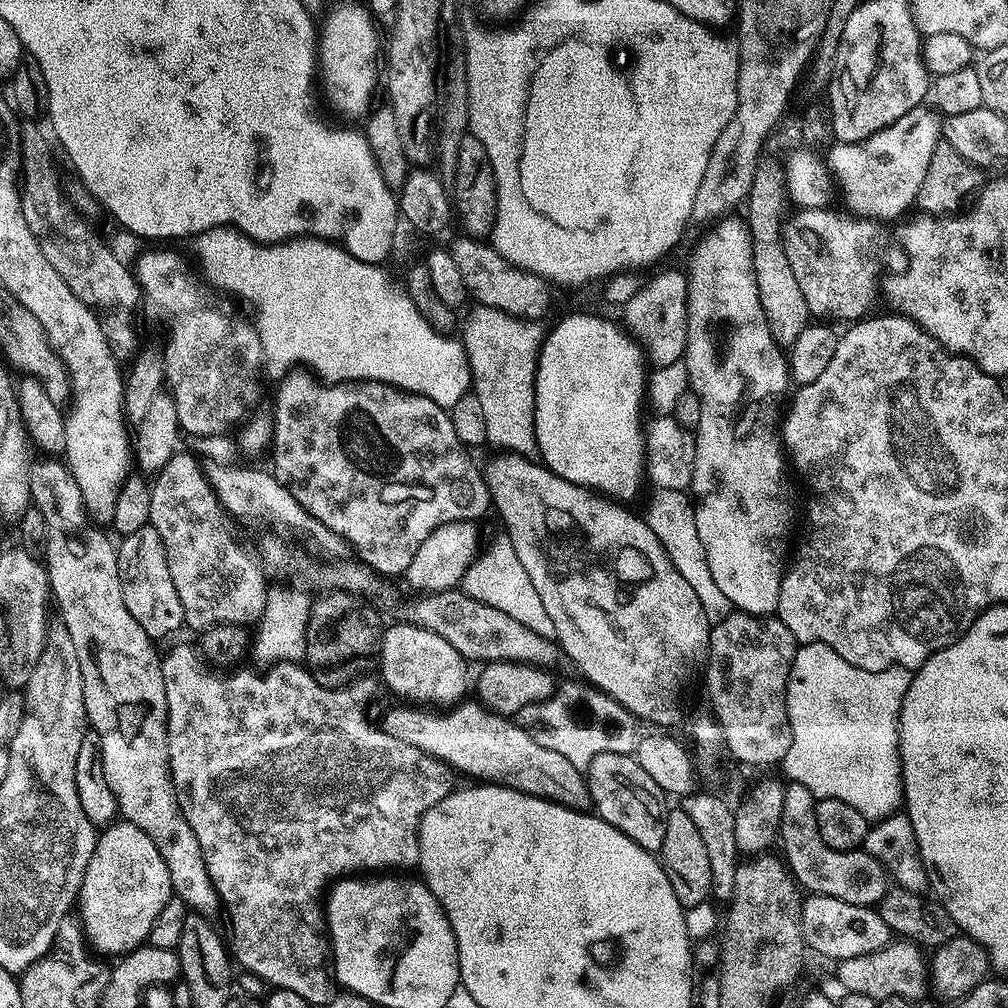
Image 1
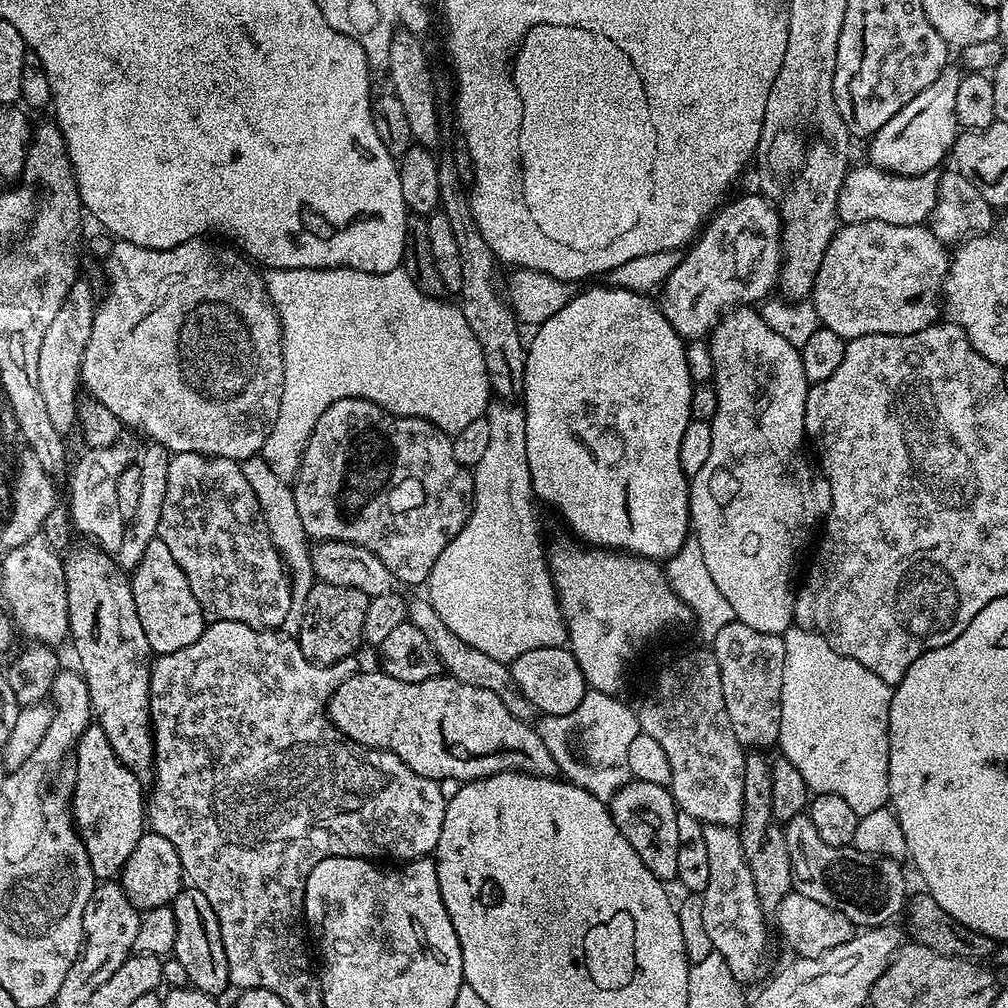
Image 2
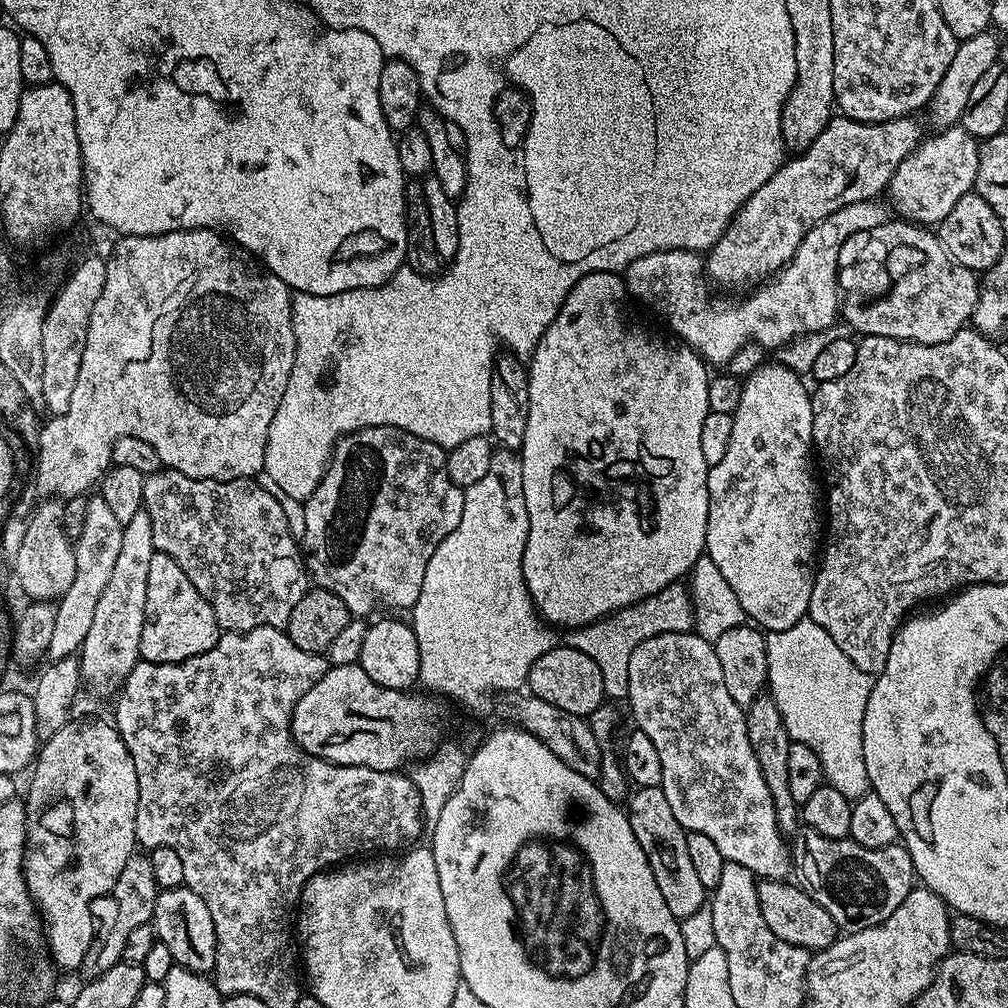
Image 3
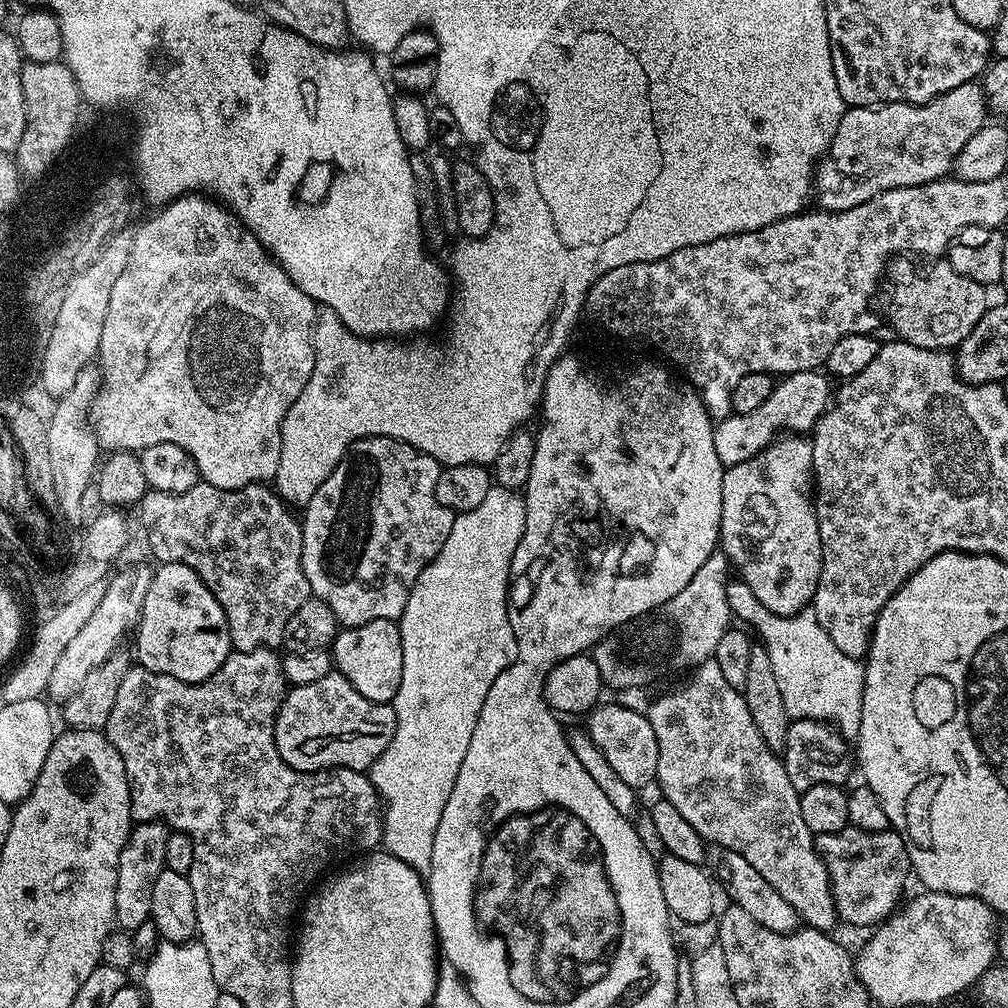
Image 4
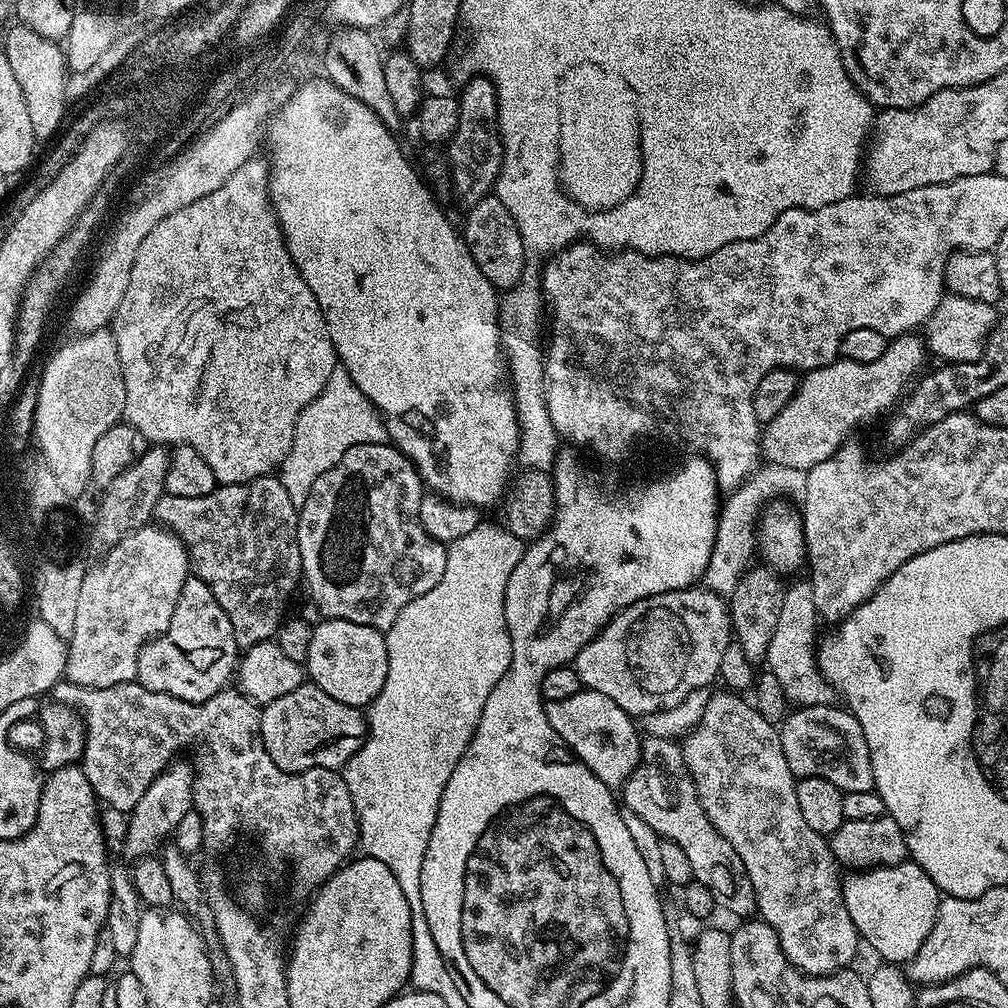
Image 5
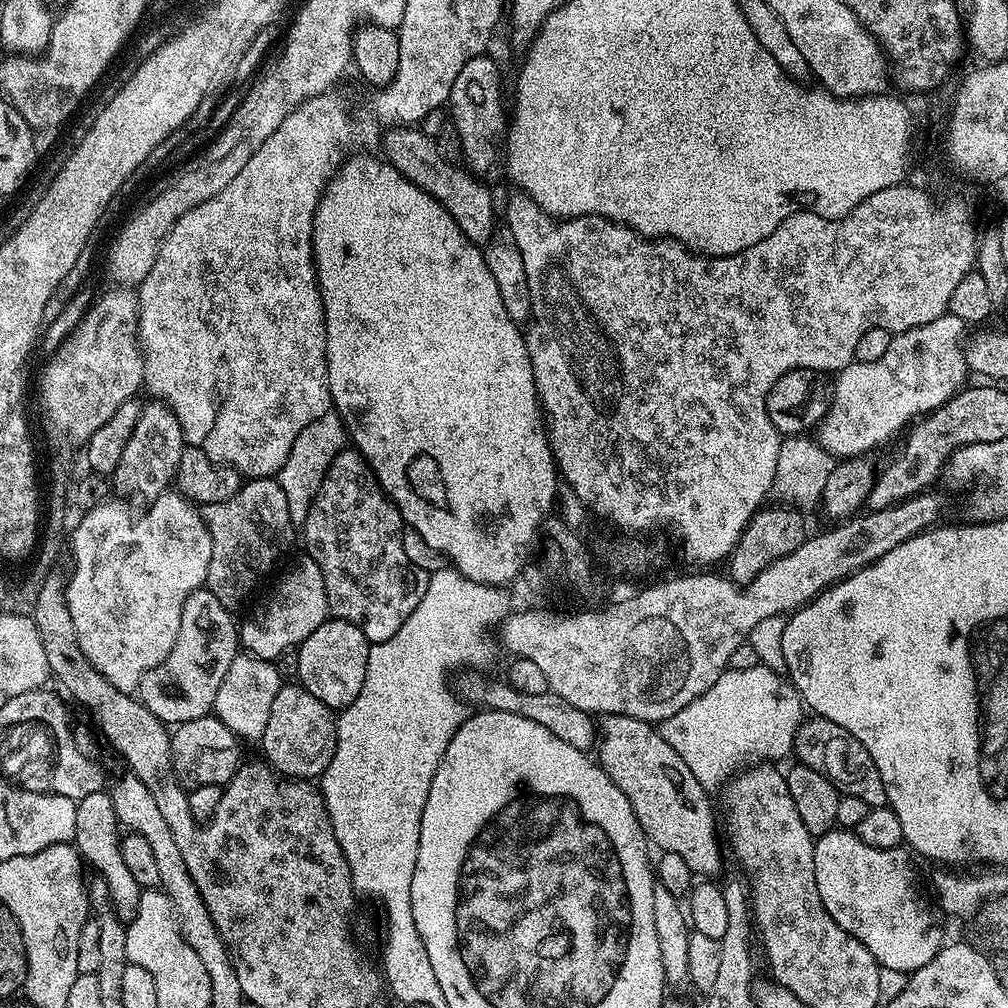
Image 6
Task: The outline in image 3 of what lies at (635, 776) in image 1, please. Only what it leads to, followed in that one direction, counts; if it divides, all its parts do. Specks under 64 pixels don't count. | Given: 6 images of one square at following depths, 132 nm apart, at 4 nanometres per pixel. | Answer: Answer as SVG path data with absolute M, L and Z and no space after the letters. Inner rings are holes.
M637 787L635 791L632 801L626 804L630 830L634 830L638 846L642 846L648 856L650 870L654 870L658 891L662 893L666 906L670 906L670 914L682 921L706 904L706 890L694 870L690 853L686 851L688 833L678 818L674 818L674 810L670 810L670 802L666 802L666 794L662 789Z

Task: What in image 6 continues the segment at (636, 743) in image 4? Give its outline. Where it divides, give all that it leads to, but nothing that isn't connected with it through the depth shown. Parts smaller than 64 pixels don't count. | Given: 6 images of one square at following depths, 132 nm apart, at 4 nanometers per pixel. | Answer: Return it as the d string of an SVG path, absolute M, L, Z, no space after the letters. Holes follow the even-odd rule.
M468 670L461 675L464 677L457 684L455 681L455 691L460 699L469 705L476 704L472 706L483 706L494 712L510 712L530 718L530 722L538 722L538 726L546 726L546 730L550 730L550 734L562 738L562 742L574 746L579 752L588 752L591 744L593 743L593 747L597 743L597 721L589 713L580 710L578 706L572 706L570 702L566 702L566 698L549 691L542 694L522 694L518 690L514 690L514 686L510 686L507 679L492 680L488 684L487 678L480 675L484 674L476 670Z

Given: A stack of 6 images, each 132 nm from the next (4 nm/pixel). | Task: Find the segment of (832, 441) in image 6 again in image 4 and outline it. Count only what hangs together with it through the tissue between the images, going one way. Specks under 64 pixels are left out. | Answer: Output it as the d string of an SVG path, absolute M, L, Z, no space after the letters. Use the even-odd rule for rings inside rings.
M823 371L790 372L781 380L784 381L781 384L779 381L773 387L770 398L766 398L766 402L762 402L758 410L750 410L750 414L733 412L731 416L724 417L713 427L714 451L718 453L718 458L725 466L744 464L748 460L753 460L762 449L777 439L781 430L787 430L792 434L811 433L820 417L828 411L834 396L834 388L833 385L828 385L829 377Z

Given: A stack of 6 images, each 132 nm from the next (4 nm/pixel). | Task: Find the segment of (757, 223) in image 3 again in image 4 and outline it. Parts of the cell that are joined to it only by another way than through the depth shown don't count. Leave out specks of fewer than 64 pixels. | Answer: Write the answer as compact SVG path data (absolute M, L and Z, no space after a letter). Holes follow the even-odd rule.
M979 83L954 86L941 96L935 96L924 104L881 104L870 108L849 107L838 130L834 134L828 151L820 157L814 169L814 200L825 212L841 212L862 202L870 202L878 194L895 188L909 188L929 184L932 180L943 180L956 162L956 155L986 123L984 90Z

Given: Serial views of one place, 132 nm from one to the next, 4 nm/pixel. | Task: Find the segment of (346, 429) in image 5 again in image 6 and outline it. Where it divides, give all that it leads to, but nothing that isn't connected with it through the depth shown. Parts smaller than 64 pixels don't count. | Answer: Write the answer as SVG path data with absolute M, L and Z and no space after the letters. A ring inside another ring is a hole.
M332 410L322 418L310 422L310 426L306 426L306 430L302 430L298 438L294 438L294 446L290 446L290 458L286 458L286 462L280 467L278 473L282 494L286 494L286 506L290 506L293 525L304 525L306 514L310 510L313 498L318 494L320 483L330 462L334 462L337 454L345 451L345 448L344 421Z

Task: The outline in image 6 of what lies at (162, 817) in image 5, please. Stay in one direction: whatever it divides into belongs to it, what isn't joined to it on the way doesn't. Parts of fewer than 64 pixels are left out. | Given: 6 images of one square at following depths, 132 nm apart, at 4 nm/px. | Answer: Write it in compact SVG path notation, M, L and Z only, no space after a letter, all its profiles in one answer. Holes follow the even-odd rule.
M215 714L175 725L170 739L172 742L172 765L176 771L176 779L189 789L207 784L226 786L240 769L242 763L241 741Z

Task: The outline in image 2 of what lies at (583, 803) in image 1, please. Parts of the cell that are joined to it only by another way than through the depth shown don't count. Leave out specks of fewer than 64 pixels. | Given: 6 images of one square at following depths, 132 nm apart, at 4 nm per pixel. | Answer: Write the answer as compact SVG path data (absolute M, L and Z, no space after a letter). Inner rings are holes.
M379 670L360 672L337 686L326 711L349 740L394 754L410 770L437 782L484 780L500 772L552 778L558 772L556 759L529 721L514 718L498 694L466 686L447 674L426 682L402 682Z

